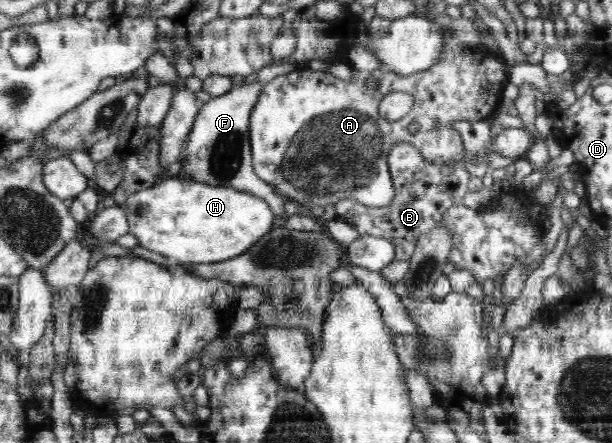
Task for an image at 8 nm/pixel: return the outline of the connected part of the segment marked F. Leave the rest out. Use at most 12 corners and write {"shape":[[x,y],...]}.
{"shape":[[259,82],[201,105],[179,175],[283,199],[254,172],[249,116]]}

